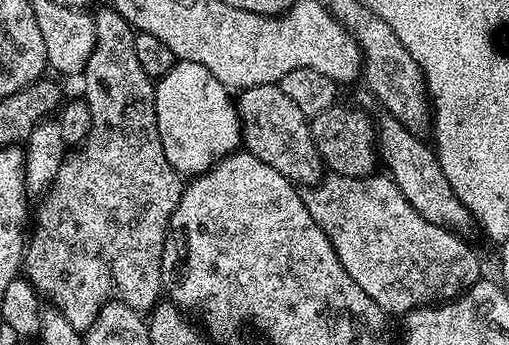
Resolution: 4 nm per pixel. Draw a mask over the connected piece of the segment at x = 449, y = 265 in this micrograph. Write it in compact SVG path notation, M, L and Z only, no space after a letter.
M373 172L366 178L329 173L317 186L307 187L302 197L310 216L314 216L314 224L318 224L318 228L326 232L330 244L334 244L342 268L350 272L354 284L358 284L358 288L362 288L362 292L389 316L403 316L419 306L451 302L481 281L480 258L460 239L463 237L444 226L430 224L426 216L418 216L418 212L410 208L406 196L402 196L392 179L383 173Z

